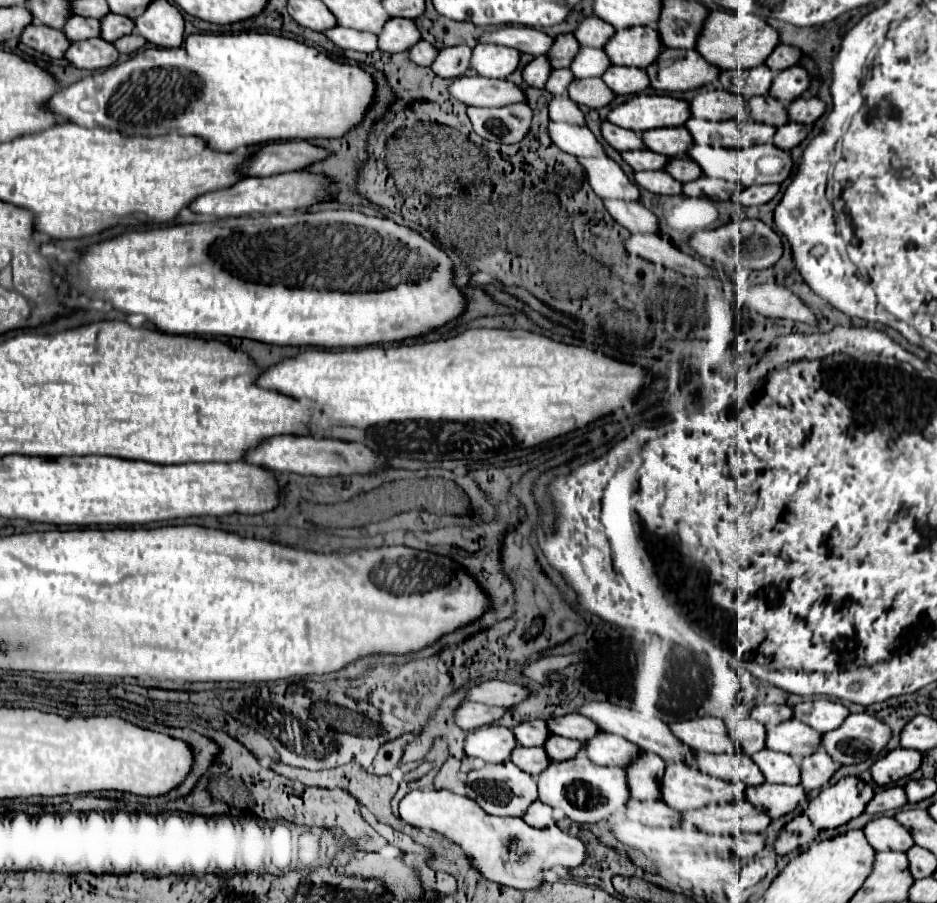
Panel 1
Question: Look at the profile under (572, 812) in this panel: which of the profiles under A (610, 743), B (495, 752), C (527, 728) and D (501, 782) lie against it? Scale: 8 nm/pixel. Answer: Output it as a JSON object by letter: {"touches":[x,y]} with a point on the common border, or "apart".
{"A":{"touches":[591,760]},"B":"apart","C":"apart","D":{"touches":[536,787]}}

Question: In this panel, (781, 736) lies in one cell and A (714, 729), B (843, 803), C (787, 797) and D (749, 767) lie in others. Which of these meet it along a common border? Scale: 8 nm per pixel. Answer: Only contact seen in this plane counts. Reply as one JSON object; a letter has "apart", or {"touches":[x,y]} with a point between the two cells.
{"A":"apart","B":"apart","C":"apart","D":"apart"}

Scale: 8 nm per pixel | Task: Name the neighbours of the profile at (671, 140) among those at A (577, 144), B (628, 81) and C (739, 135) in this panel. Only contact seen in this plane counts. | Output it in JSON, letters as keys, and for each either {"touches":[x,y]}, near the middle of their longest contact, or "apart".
{"A":"apart","B":"apart","C":{"touches":[687,131]}}

